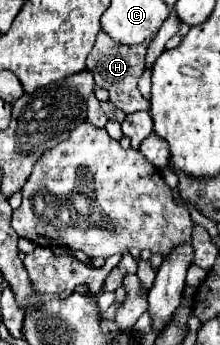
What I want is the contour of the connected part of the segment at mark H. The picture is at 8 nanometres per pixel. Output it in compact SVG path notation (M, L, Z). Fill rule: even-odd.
M101 31L97 35L97 41L93 45L93 51L87 57L87 71L93 73L95 77L95 85L103 87L109 91L109 101L121 109L123 113L135 113L135 111L147 111L149 109L149 101L143 99L143 95L137 89L137 79L143 73L145 67L145 53L149 47L151 39L145 43L139 43L135 47L125 47L115 43L111 37L105 37L105 33Z

